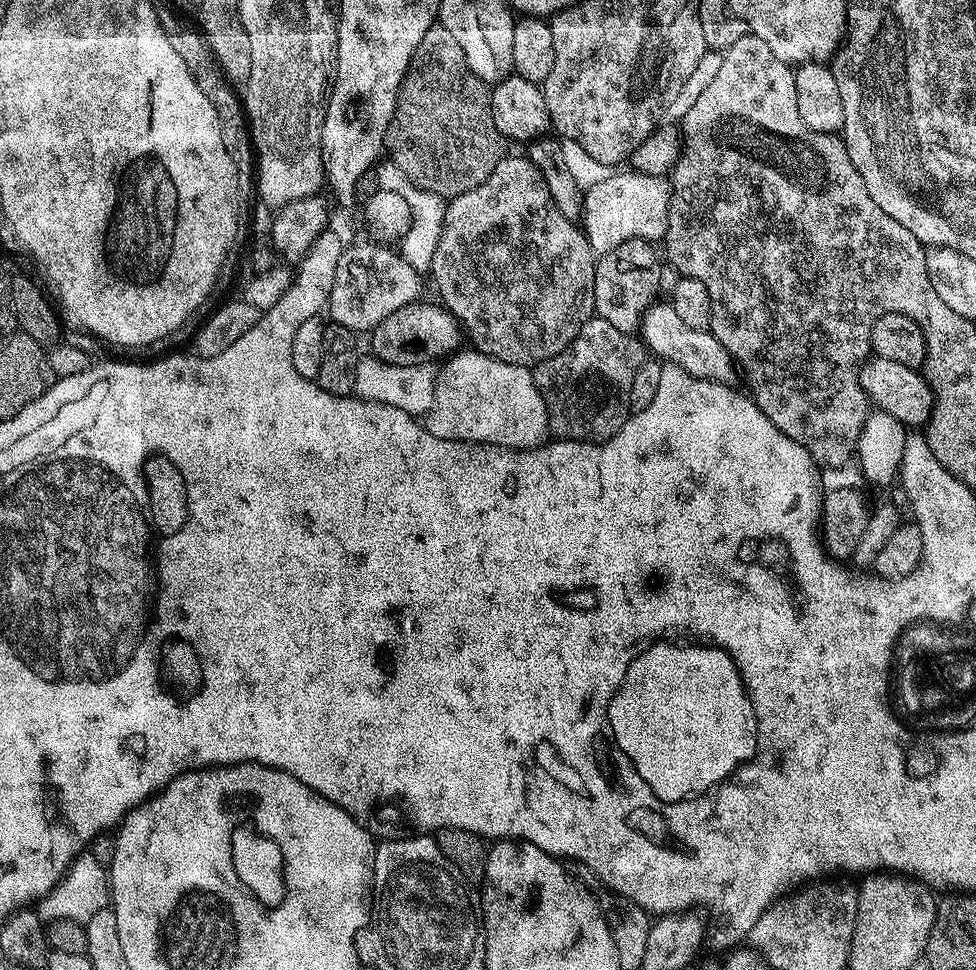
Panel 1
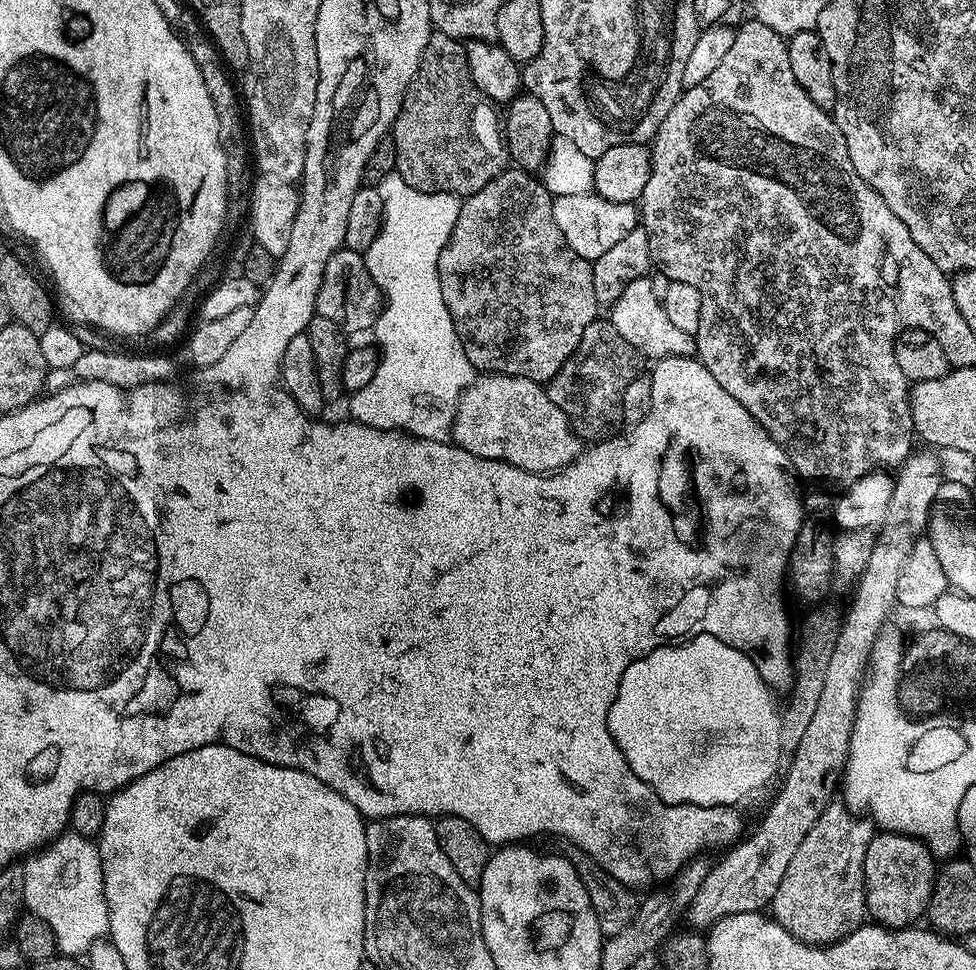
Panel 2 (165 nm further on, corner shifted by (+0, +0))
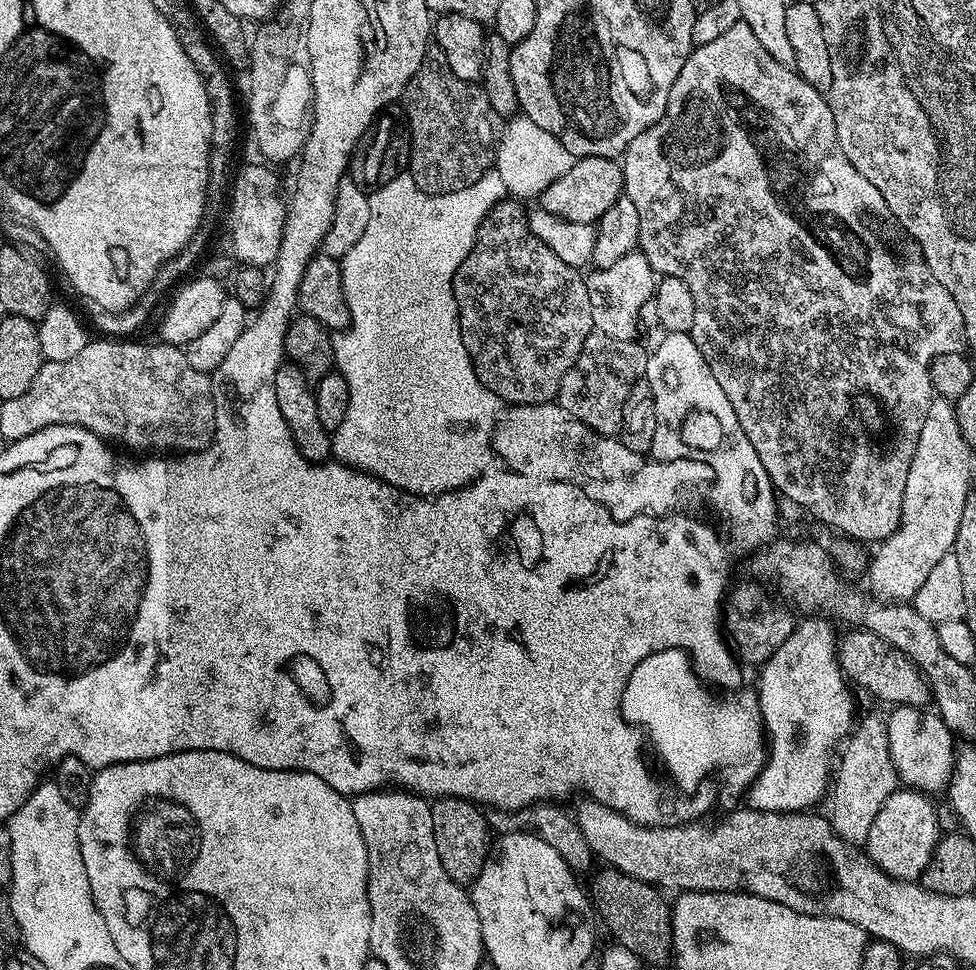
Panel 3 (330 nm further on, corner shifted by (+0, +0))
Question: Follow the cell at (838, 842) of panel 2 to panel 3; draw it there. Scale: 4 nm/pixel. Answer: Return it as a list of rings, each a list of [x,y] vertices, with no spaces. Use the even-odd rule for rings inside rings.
[[[882,715],[859,717],[854,731],[847,737],[842,751],[838,756],[838,763],[834,768],[834,783],[830,788],[830,800],[832,796],[832,812],[830,819],[832,829],[837,832],[847,844],[853,846],[864,846],[868,843],[870,826],[874,822],[874,817],[878,815],[878,810],[882,810],[882,802],[890,798],[892,792],[897,791],[898,777],[896,767],[890,758],[890,746],[888,745],[888,722]]]

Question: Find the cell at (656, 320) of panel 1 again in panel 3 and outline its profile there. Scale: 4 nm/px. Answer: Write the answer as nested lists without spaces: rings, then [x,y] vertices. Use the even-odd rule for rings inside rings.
[[[637,250],[626,254],[619,262],[609,268],[597,268],[587,273],[592,327],[610,338],[636,340],[636,326],[641,323],[639,311],[642,304],[654,296],[658,283],[658,273],[646,262],[644,253]]]

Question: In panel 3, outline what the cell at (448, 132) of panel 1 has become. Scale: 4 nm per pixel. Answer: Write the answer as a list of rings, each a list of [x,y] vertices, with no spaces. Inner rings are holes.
[[[435,49],[429,52],[419,75],[408,88],[408,112],[413,126],[408,168],[412,181],[426,194],[441,196],[466,190],[466,186],[478,182],[478,178],[485,176],[493,167],[498,132],[492,129],[494,113],[490,106],[490,98],[486,98],[484,89],[479,83],[458,78],[458,74],[450,70],[450,62],[446,62],[446,54],[441,54]]]

